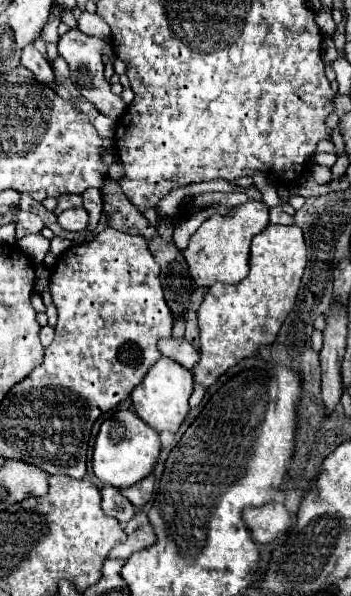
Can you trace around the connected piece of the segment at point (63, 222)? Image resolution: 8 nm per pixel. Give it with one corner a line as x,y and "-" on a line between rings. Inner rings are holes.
78,206
78,208
68,208
58,216
58,222
64,230
72,230
72,232
82,232
88,224
88,212

